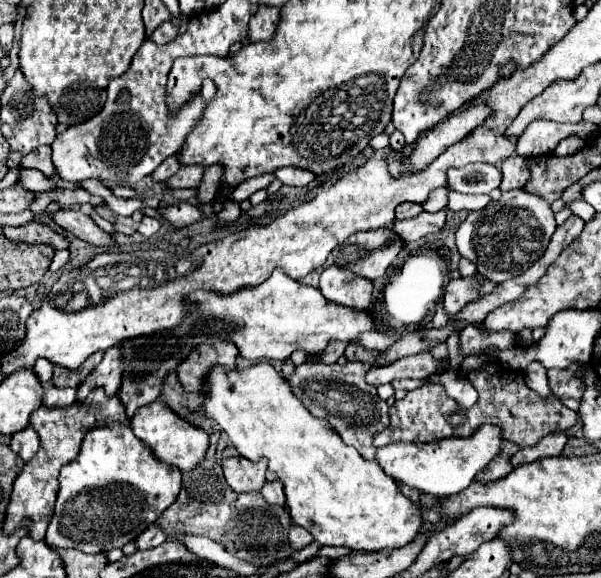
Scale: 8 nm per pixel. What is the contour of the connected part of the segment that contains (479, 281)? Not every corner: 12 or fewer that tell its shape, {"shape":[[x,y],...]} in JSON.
{"shape":[[476,275],[452,279],[444,289],[444,307],[454,315],[496,287]]}

